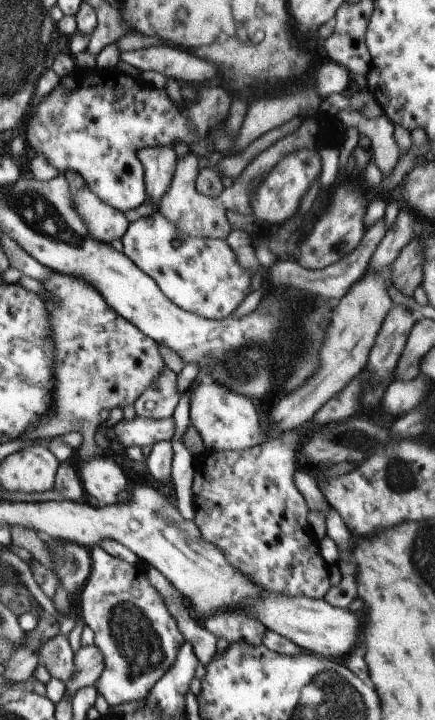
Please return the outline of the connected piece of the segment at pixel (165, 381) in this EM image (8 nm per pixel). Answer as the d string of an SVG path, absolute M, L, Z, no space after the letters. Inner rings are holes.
M165 365L158 380L154 380L152 386L144 390L134 402L137 416L146 416L152 420L172 417L182 396L177 389L176 377L177 374Z

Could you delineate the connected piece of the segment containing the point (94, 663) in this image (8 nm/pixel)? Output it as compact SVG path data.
M96 644L82 647L74 655L74 676L65 684L66 698L75 698L80 688L95 685L104 670L104 656Z

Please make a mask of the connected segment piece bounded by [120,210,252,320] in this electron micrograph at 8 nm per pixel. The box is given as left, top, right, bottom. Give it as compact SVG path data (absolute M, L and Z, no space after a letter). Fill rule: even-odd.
M160 210L151 215L130 223L128 230L120 240L123 253L143 270L158 288L174 303L190 314L197 314L210 320L222 320L231 315L252 290L252 274L246 272L236 258L236 254L225 240L211 238L178 238L180 230L174 222L161 213ZM174 240L180 240L180 246L174 248Z

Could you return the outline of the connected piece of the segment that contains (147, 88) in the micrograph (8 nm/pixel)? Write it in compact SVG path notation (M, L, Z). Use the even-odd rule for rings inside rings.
M116 65L112 68L80 66L75 76L78 77L78 86L74 92L68 94L60 81L53 90L38 99L38 104L32 109L25 140L36 154L44 156L58 172L78 173L86 182L86 187L98 198L120 211L126 211L126 214L130 214L130 210L142 210L142 204L147 202L145 170L138 153L145 148L158 146L173 148L178 142L191 146L190 142L194 138L196 142L202 141L216 122L226 118L230 108L228 92L218 86L202 88L200 100L196 104L186 104L184 110L178 110L168 100L164 90L154 90L143 78L132 78Z

